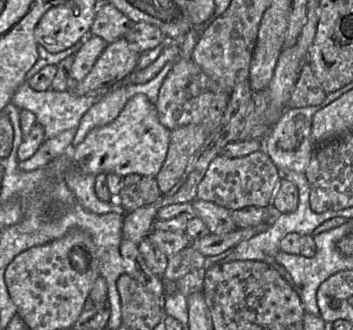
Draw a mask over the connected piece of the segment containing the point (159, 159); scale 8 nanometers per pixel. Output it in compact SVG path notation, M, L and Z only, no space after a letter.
M146 95L133 96L109 125L93 129L83 143L71 147L62 156L48 164L49 182L57 184L64 181L64 171L74 169L82 174L99 173L140 174L156 178L167 156L171 131L164 127L159 119L156 104Z

